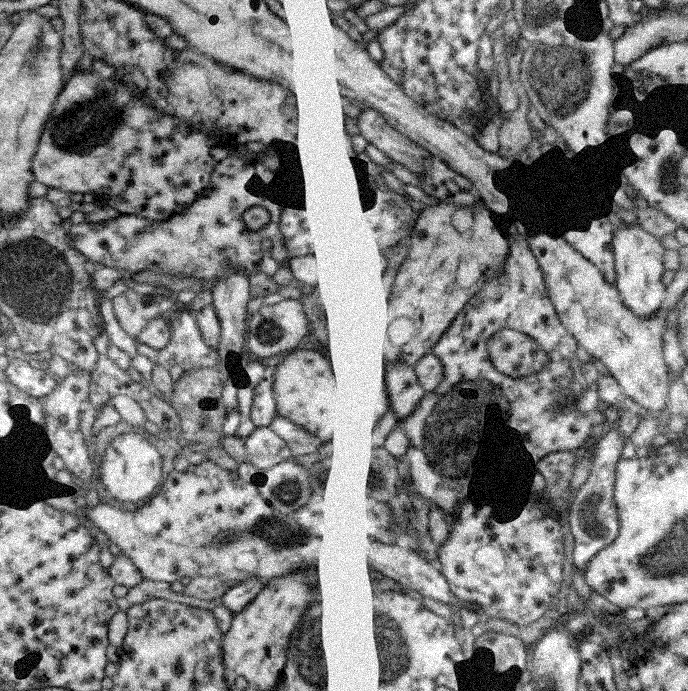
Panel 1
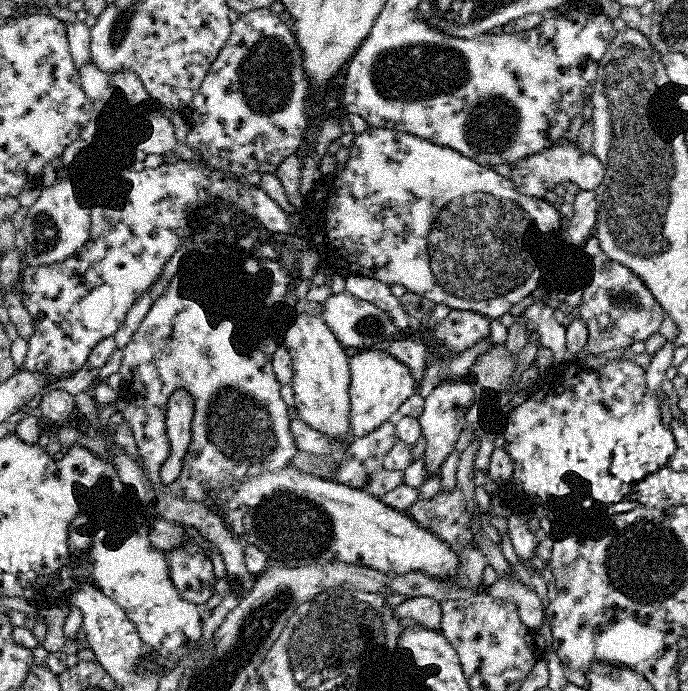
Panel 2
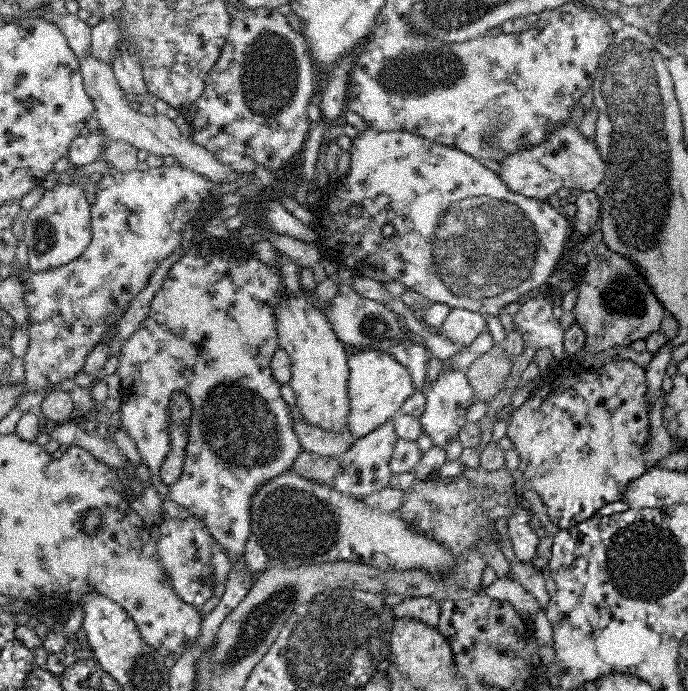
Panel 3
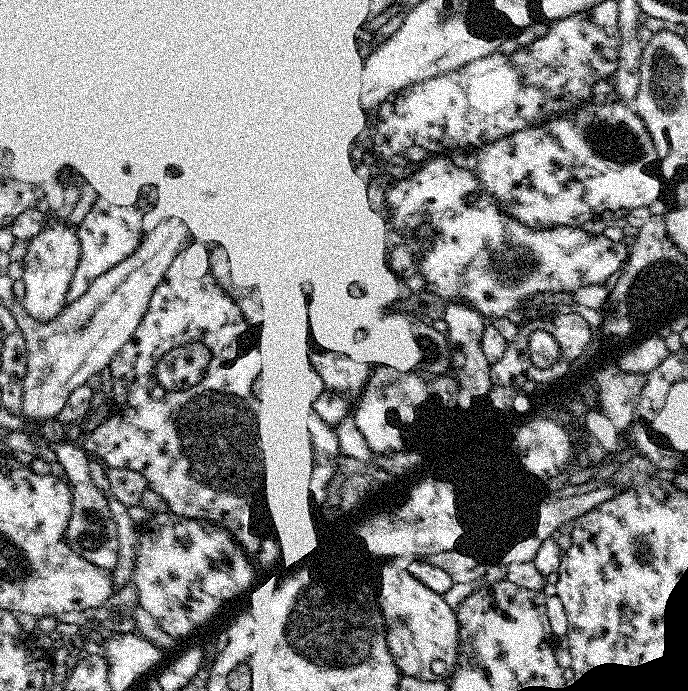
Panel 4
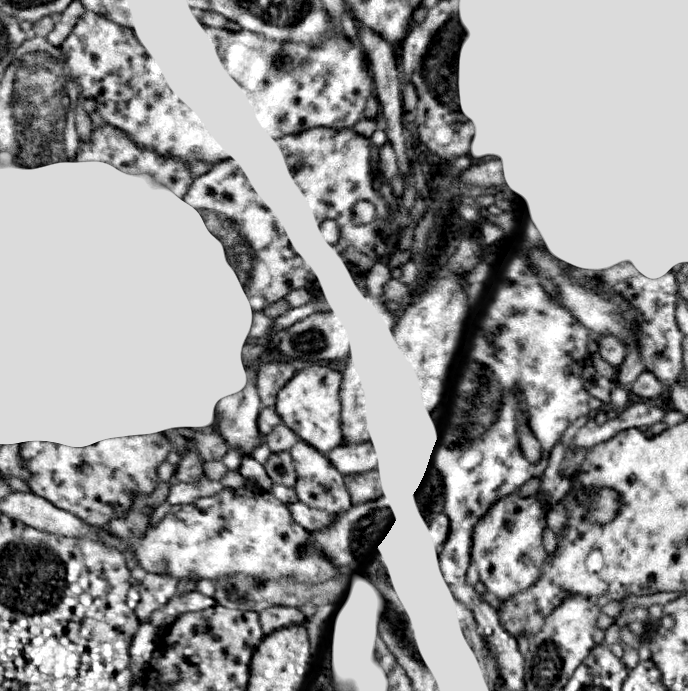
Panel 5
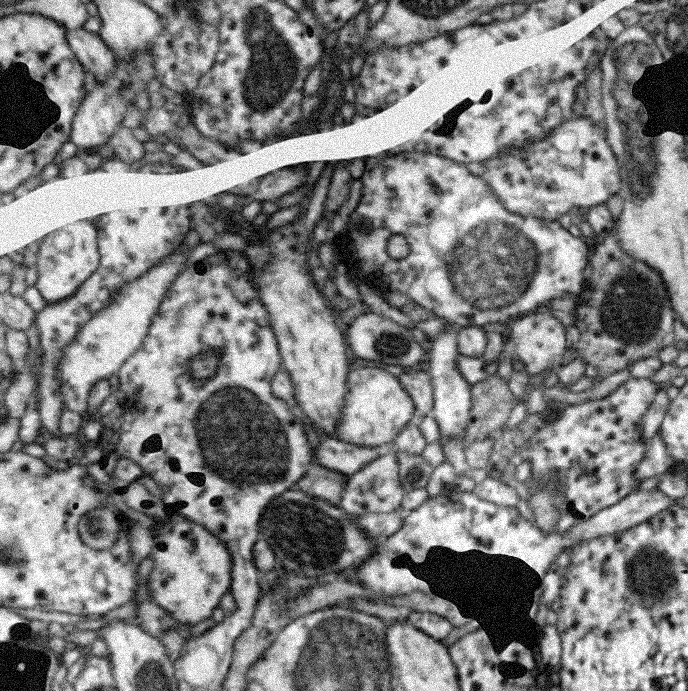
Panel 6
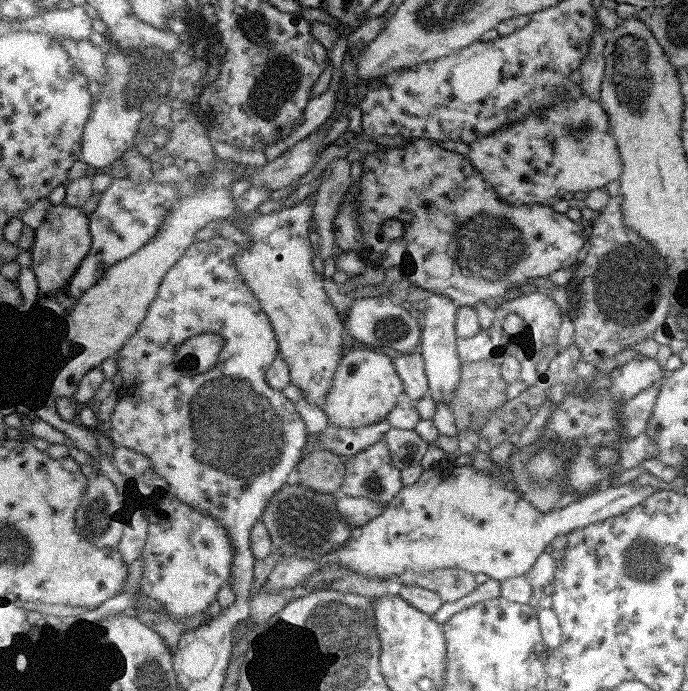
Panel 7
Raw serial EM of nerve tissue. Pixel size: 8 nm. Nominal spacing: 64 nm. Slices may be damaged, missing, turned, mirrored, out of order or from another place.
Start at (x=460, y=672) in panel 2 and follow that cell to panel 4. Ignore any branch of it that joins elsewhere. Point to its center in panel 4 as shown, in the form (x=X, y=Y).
(x=424, y=627)

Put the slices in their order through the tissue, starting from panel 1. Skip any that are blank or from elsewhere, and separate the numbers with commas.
1, 4, 7, 6, 5, 3, 2

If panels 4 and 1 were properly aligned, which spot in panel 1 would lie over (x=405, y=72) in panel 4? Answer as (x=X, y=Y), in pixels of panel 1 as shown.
(x=275, y=66)

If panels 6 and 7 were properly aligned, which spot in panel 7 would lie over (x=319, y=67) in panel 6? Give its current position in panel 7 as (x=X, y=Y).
(x=323, y=78)

